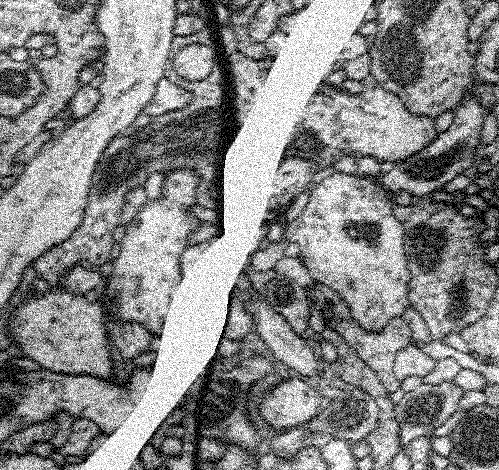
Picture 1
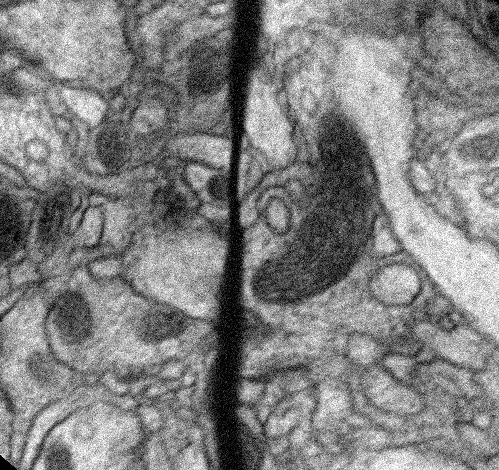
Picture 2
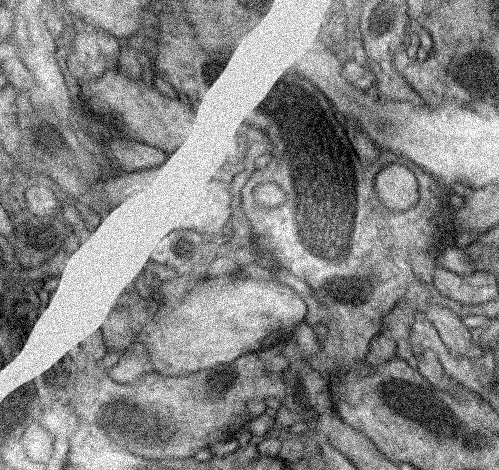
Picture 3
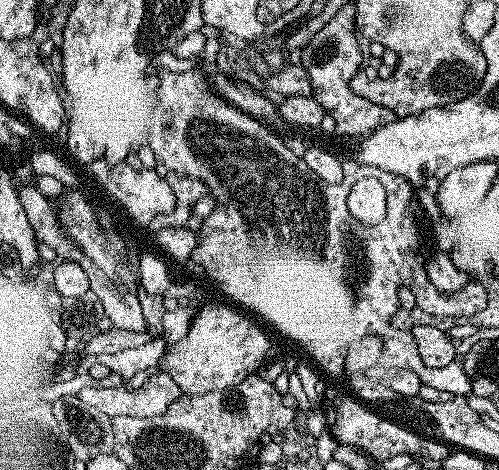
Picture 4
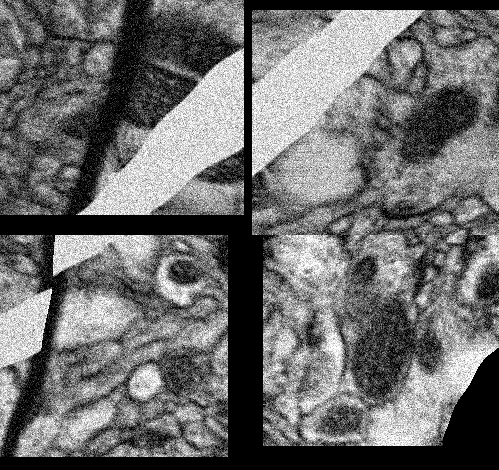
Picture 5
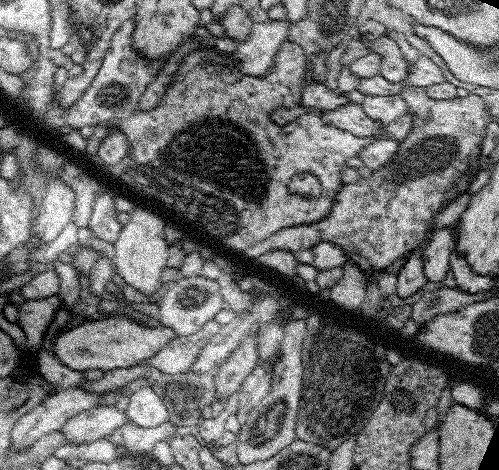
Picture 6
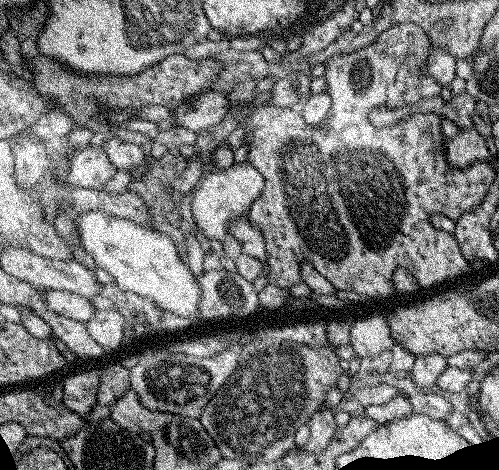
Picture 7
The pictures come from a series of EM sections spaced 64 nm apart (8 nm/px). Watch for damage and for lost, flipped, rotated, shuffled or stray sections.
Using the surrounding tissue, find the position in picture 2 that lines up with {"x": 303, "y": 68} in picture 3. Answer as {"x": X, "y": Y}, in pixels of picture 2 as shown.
{"x": 373, "y": 138}

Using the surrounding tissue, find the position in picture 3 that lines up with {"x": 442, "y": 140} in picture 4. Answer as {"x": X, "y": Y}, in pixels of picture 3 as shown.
{"x": 476, "y": 148}

